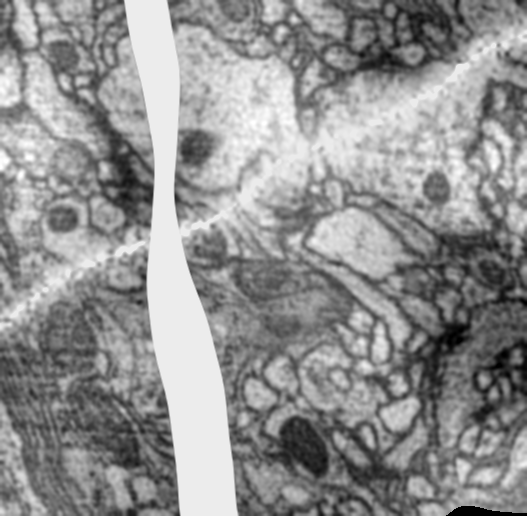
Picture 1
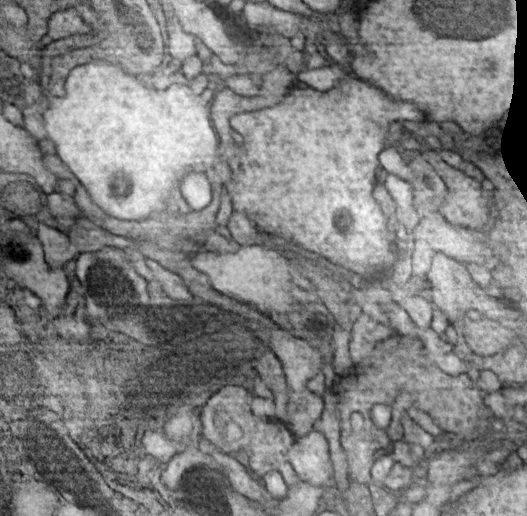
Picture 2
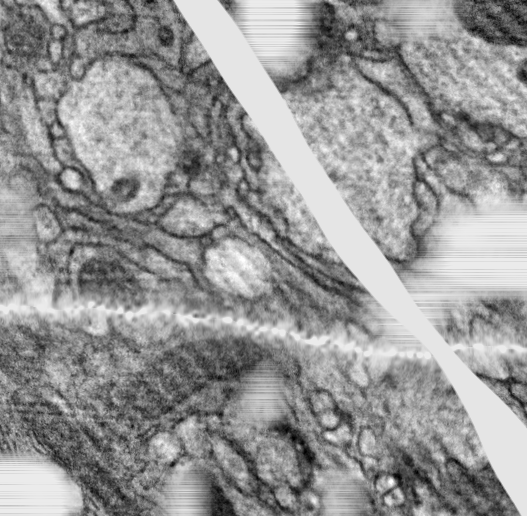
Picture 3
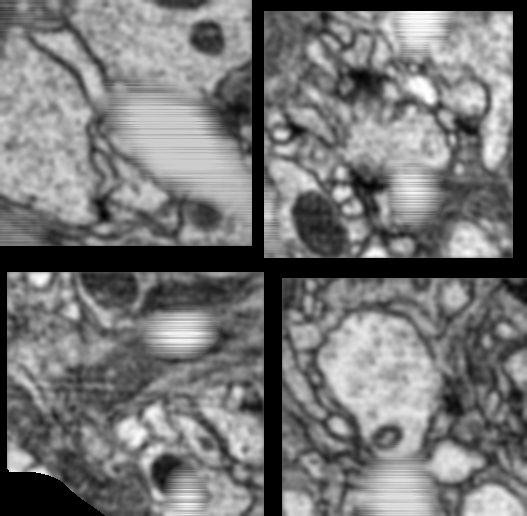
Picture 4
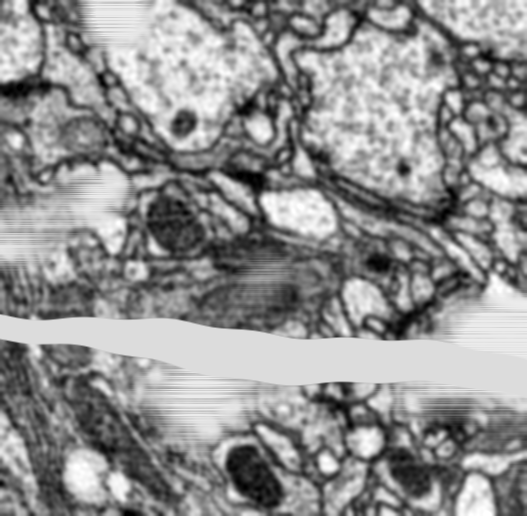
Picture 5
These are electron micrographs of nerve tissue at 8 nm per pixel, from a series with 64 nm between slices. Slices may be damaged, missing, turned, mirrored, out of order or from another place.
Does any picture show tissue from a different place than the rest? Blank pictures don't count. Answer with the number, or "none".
none

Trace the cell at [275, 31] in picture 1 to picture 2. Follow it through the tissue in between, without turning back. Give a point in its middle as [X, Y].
[193, 67]

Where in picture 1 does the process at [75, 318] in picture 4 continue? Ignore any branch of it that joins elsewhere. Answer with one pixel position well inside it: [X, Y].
[121, 277]

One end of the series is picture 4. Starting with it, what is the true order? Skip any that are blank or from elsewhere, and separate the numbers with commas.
4, 3, 5, 2, 1

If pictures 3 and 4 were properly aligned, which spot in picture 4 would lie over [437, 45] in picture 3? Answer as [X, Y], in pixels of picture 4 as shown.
[109, 12]

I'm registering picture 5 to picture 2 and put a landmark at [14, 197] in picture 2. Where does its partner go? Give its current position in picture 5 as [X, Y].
[76, 135]

